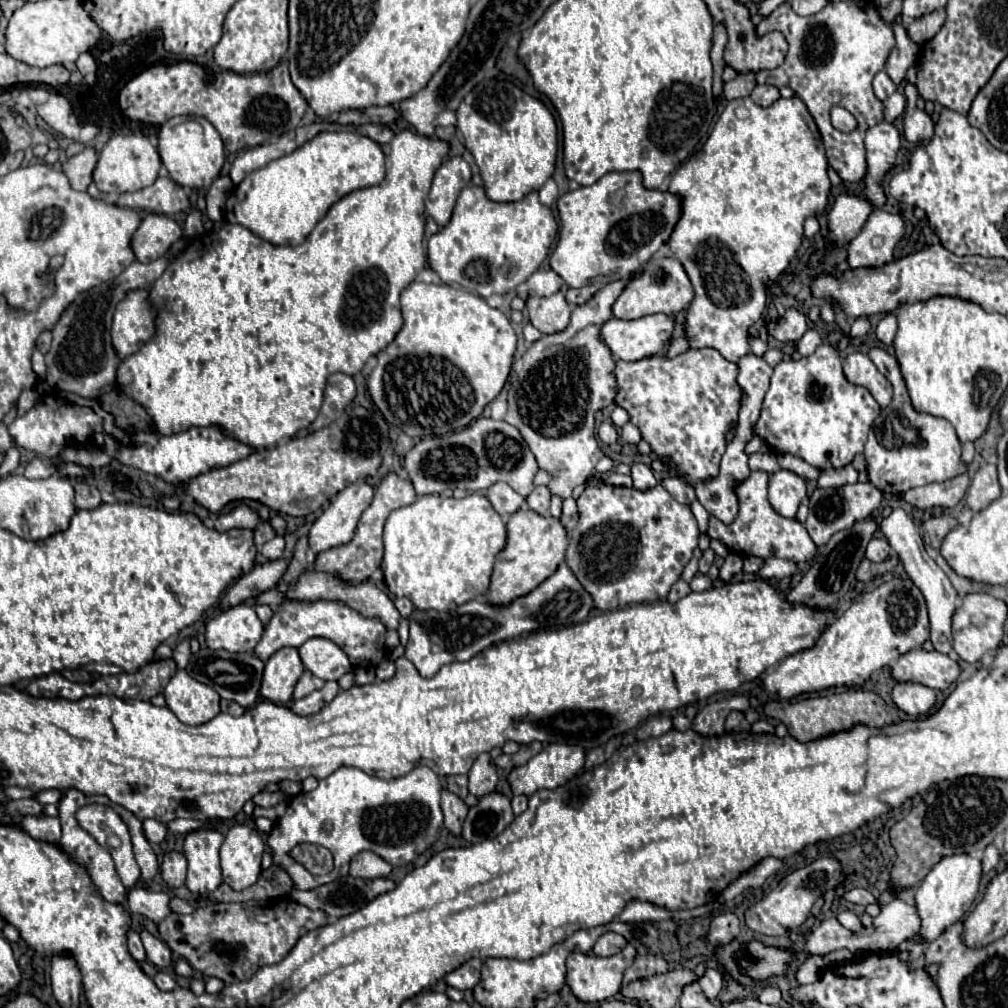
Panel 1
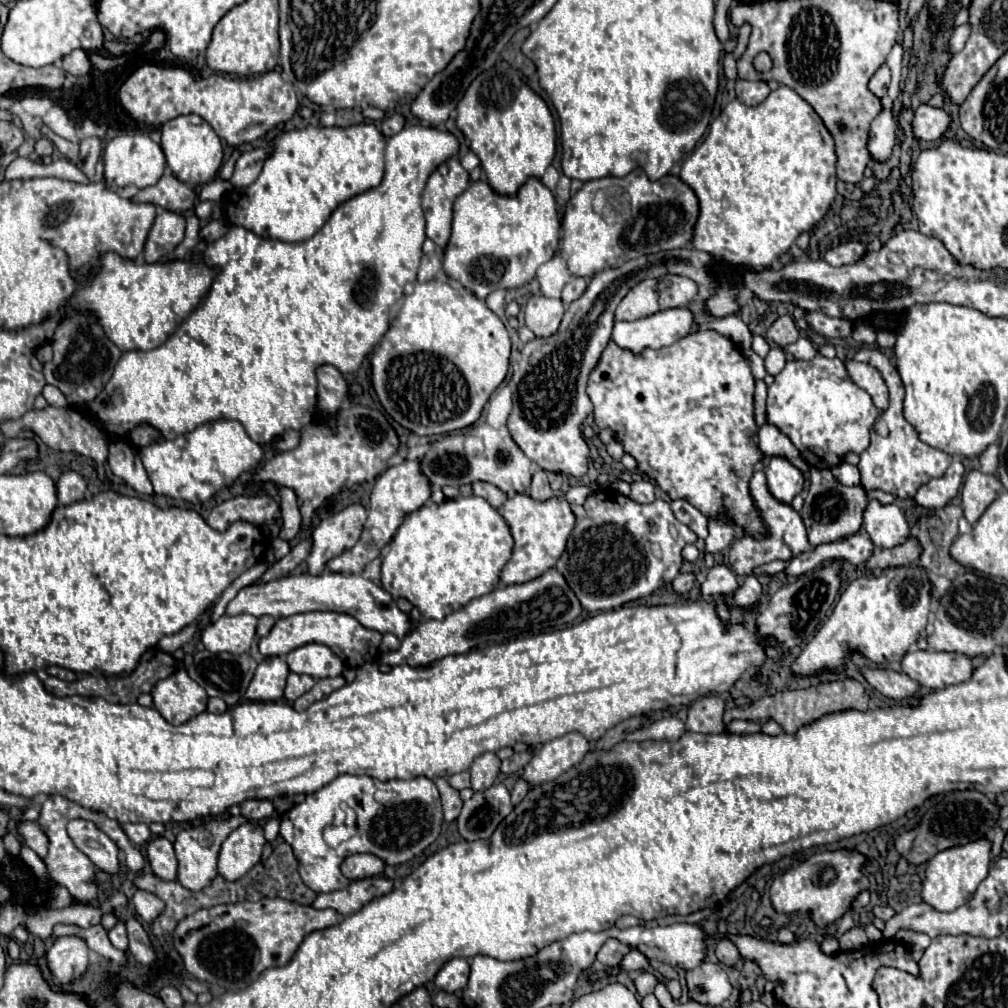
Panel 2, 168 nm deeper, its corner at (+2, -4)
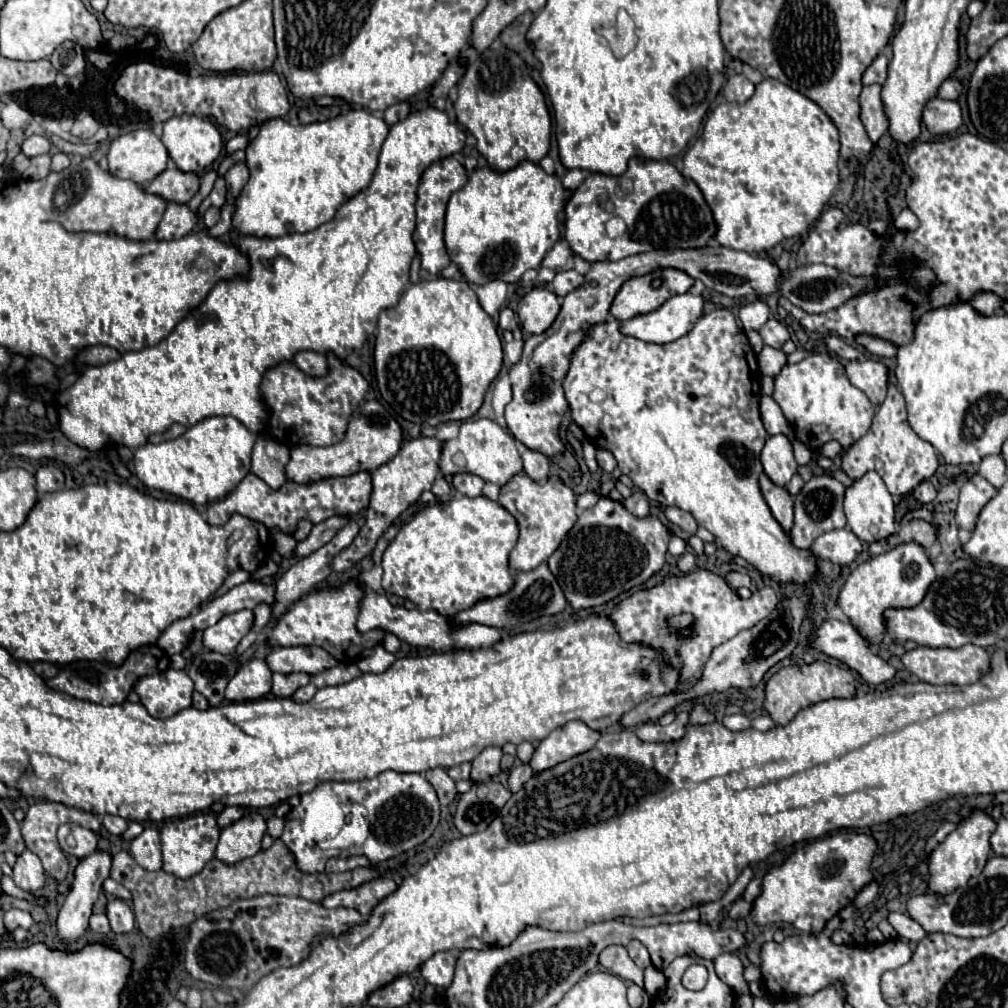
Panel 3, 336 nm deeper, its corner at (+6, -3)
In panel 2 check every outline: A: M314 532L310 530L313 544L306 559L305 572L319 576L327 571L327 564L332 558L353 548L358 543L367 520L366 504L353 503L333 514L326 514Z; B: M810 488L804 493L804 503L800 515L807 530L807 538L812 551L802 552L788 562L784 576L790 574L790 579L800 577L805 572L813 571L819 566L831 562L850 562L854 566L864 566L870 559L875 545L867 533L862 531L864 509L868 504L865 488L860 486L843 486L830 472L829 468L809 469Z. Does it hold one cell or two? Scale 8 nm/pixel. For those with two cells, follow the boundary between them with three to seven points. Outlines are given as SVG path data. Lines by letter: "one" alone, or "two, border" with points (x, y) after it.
A: one
B: two, border (861, 530), (837, 540), (819, 543), (813, 547)

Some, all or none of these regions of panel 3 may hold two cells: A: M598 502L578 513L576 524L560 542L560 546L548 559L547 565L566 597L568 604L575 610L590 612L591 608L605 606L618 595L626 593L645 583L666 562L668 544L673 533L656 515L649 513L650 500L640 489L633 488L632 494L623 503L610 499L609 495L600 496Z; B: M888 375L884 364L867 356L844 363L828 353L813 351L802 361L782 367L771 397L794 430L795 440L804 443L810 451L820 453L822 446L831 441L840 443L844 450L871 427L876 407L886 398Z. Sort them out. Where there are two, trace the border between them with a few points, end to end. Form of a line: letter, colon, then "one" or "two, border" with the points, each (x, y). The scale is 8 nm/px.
A: two, border (622, 504), (637, 516), (649, 514)
B: two, border (845, 363), (844, 372), (847, 378), (875, 407)

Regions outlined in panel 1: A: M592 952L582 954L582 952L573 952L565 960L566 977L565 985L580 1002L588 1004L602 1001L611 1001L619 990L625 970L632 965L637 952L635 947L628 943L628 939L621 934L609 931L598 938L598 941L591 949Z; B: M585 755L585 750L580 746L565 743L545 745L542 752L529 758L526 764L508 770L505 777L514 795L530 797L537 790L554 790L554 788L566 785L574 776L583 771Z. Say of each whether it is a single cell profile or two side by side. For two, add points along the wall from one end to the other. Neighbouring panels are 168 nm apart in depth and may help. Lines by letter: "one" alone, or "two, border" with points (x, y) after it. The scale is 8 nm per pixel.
A: two, border (627, 941), (619, 951), (612, 955), (601, 956), (591, 952)
B: one

